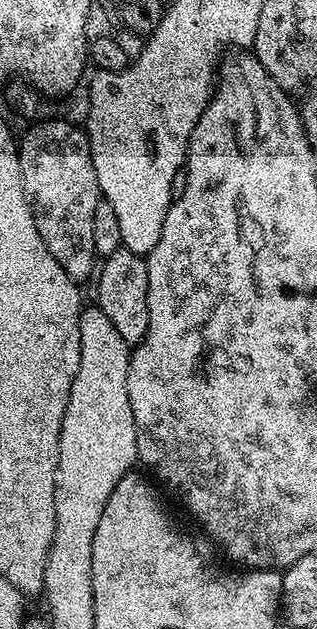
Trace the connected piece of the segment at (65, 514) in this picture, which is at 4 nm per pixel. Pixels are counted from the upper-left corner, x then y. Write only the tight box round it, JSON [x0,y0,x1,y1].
[43,307,139,599]

